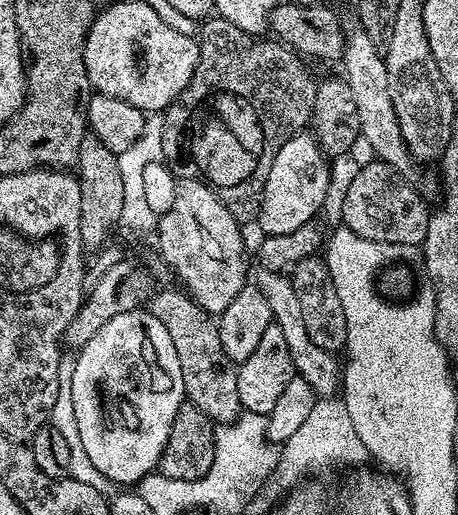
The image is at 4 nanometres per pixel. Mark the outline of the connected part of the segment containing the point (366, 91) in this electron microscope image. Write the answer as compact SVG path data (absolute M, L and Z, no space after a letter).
M345 20L344 27L344 65L343 76L348 82L350 91L354 94L354 103L358 106L358 123L360 124L360 136L365 137L374 147L377 158L388 165L404 167L410 161L408 148L404 146L402 131L398 127L398 119L394 115L392 96L388 90L388 76L381 50L366 35L366 31L360 25L359 20Z

